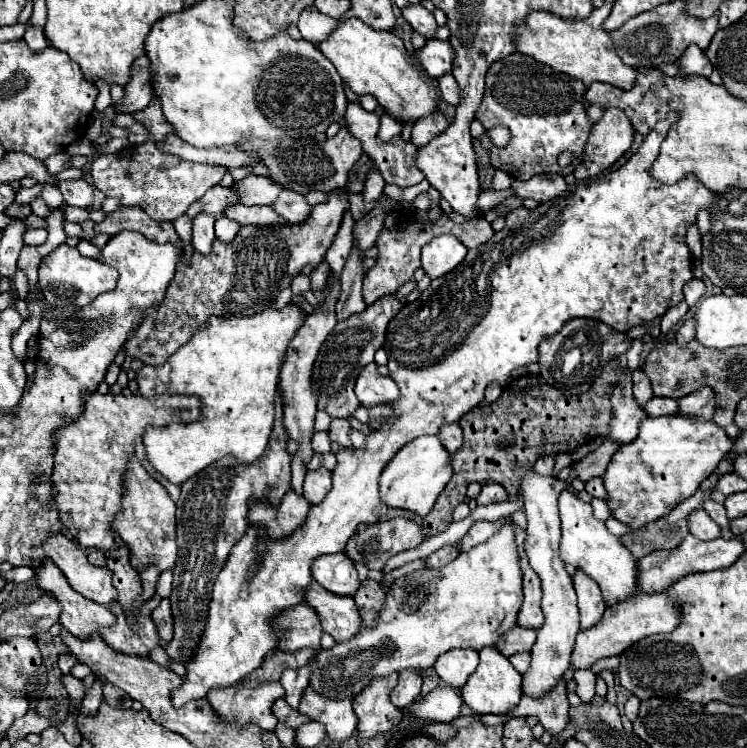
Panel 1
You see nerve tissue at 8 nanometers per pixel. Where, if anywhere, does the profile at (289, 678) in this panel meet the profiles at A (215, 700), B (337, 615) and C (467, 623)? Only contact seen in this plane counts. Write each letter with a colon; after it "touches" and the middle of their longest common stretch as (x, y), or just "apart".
A: touches (282, 687)
B: apart
C: touches (311, 671)

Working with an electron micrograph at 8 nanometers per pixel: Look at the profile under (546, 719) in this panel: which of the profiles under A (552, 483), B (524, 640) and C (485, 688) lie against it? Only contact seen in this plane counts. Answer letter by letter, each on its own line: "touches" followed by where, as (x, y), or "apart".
A: touches (545, 691)
B: apart
C: touches (504, 713)

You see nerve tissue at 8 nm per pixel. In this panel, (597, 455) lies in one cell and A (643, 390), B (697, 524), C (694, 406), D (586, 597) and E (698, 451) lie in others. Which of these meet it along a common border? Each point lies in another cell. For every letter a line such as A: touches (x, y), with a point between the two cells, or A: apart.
A: apart
B: apart
C: apart
D: apart
E: touches (609, 460)

